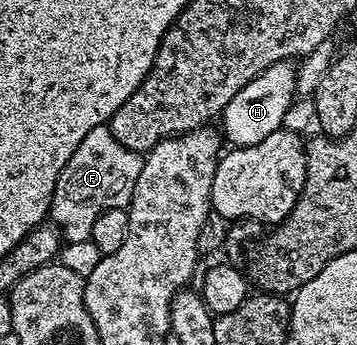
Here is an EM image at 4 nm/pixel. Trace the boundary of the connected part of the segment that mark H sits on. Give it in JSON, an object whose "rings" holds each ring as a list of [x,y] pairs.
{"rings":[[[278,61],[233,95],[233,99],[223,108],[219,117],[222,136],[226,142],[228,139],[230,146],[255,146],[273,131],[282,128],[284,117],[297,97],[296,75],[297,69],[292,62]]]}

